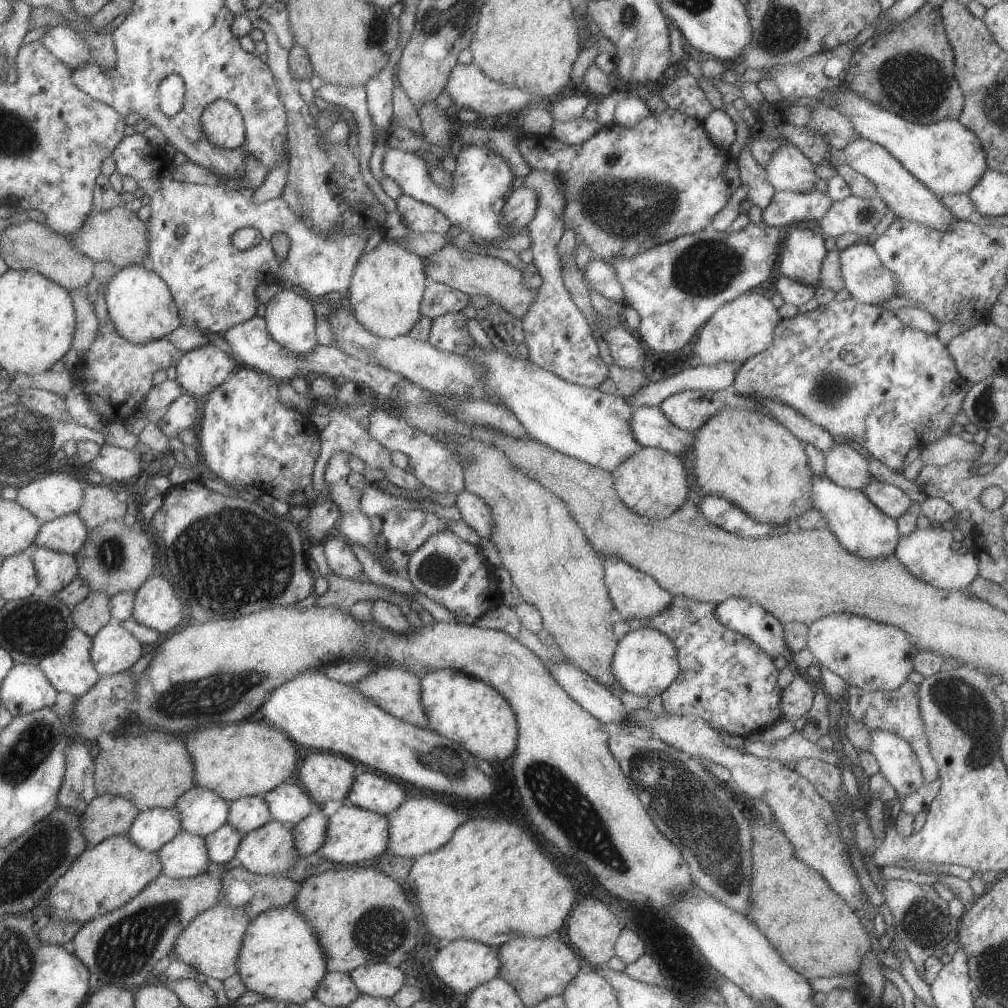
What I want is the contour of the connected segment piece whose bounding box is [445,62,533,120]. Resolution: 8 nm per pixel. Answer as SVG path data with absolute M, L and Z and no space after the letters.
M473 62L469 66L457 64L449 72L449 82L445 86L445 92L453 98L453 104L457 104L457 108L473 110L477 116L493 118L493 120L497 120L499 114L507 114L507 116L513 118L523 108L527 108L531 104L531 100L533 100L533 96L527 90L521 90L521 88L515 88L515 86L507 86L507 84L501 84L501 82L495 82L495 80L487 78L483 74L483 70L479 70L477 64L473 64Z

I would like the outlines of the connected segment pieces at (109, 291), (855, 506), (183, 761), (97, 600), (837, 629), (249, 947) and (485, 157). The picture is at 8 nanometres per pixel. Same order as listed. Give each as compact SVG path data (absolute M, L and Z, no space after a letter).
M131 264L127 268L121 268L105 286L105 302L109 322L113 322L117 334L121 334L125 340L133 344L161 340L181 326L179 310L169 286L147 264Z
M813 474L811 476L811 504L813 504L813 510L821 512L829 530L835 534L835 538L847 552L865 560L887 558L889 554L895 552L901 538L897 530L897 520L877 510L875 504L861 490L847 490L831 482L827 476Z
M161 730L145 734L115 734L115 746L95 756L95 792L97 796L121 796L135 804L139 812L151 808L173 808L177 798L195 788L195 768L183 740Z
M89 592L85 600L71 608L71 618L75 626L87 636L95 636L103 626L113 622L111 618L111 598L107 594Z
M829 614L809 624L807 648L813 658L835 672L849 688L861 688L865 692L891 692L899 688L913 668L913 658L917 648L909 634L887 624L879 624L871 618L861 618L853 614Z
M295 902L265 910L251 920L237 956L237 974L247 990L261 994L265 1000L301 1006L315 998L315 990L327 974L327 956L319 944L315 928L299 912Z
M463 146L459 152L455 152L457 158L457 168L451 174L451 186L441 188L429 178L429 166L427 162L417 156L415 152L401 152L387 148L387 154L383 158L383 174L385 178L393 178L401 192L407 196L413 196L415 200L433 206L439 210L453 226L459 228L459 232L469 232L477 242L495 242L495 240L505 240L509 236L519 236L527 234L527 228L513 230L509 226L503 226L503 206L513 194L511 182L515 180L507 160L499 154L489 150L487 146Z

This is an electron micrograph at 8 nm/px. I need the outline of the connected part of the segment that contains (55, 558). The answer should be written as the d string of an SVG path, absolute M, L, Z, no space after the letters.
M37 546L33 548L31 562L35 566L39 586L53 594L63 590L71 580L77 578L77 560L71 554Z

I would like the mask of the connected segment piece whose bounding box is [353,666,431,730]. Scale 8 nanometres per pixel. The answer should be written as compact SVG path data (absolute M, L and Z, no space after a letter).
M381 666L375 672L367 674L357 682L353 688L357 688L363 696L371 698L379 708L383 708L387 714L393 714L399 720L405 720L413 726L431 730L429 718L425 714L425 708L421 704L421 676L409 672L409 670L397 670L395 666Z

